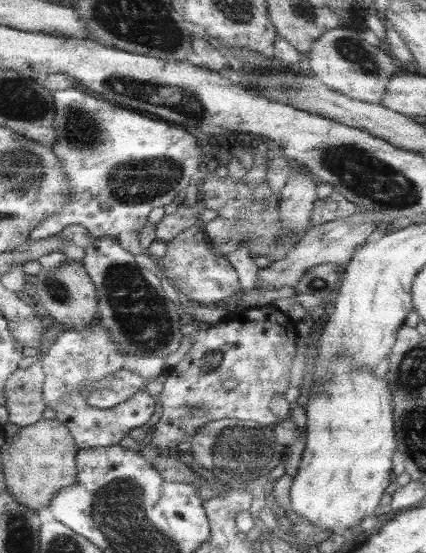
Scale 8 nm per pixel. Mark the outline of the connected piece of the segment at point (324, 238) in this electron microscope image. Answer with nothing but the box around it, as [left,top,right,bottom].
[254,211,381,290]

